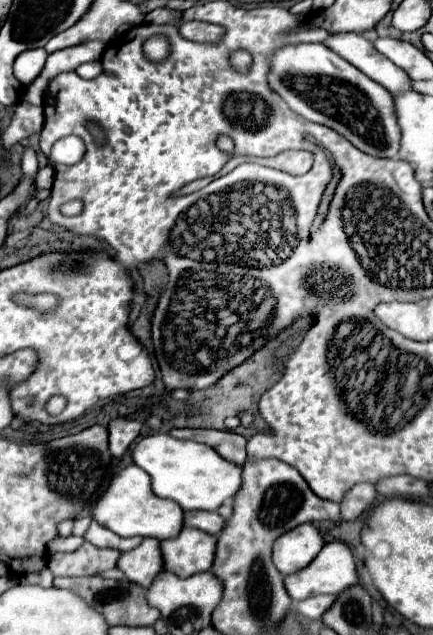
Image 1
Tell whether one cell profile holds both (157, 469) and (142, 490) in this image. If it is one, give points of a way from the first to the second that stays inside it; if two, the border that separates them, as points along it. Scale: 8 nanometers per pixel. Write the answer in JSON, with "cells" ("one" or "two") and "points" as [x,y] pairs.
{"cells":"two","points":[[133,464],[136,464],[148,473],[151,477],[152,491],[158,497],[175,501],[185,512]]}

